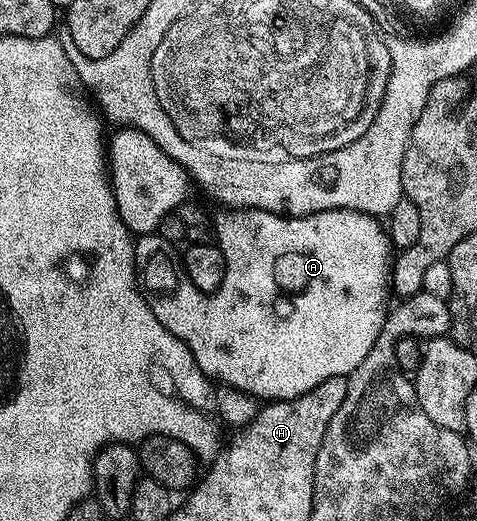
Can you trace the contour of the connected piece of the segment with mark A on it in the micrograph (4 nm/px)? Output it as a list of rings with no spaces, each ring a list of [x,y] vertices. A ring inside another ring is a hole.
[[[222,208],[219,214],[212,218],[212,238],[220,248],[224,256],[226,271],[220,288],[212,295],[200,292],[192,280],[182,270],[182,263],[175,257],[175,247],[162,238],[151,236],[151,238],[138,238],[134,244],[134,271],[138,277],[138,288],[146,298],[148,308],[152,308],[152,316],[168,328],[168,332],[176,335],[182,343],[192,352],[196,364],[206,373],[206,377],[214,380],[219,378],[223,387],[233,390],[242,390],[245,394],[259,400],[270,402],[287,402],[293,398],[304,396],[312,392],[324,380],[332,380],[332,376],[346,378],[368,356],[372,344],[376,344],[376,336],[380,336],[382,325],[386,323],[388,305],[386,301],[392,298],[392,287],[390,284],[390,272],[392,269],[392,247],[390,236],[386,233],[383,223],[375,215],[356,212],[355,210],[325,210],[308,216],[292,218],[284,214],[273,214],[267,210],[235,210],[233,208]]]

